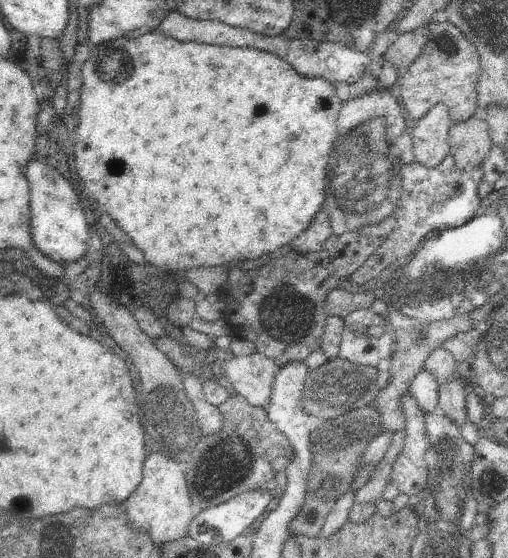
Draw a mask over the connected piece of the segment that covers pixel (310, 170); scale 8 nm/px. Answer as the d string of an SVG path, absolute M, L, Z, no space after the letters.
M157 31L149 32L148 34L136 37L135 39L128 40L127 38L121 38L103 42L93 50L90 50L90 57L83 64L82 71L82 86L81 86L81 105L79 112L79 123L76 129L73 142L69 146L69 151L76 156L75 169L77 169L77 175L83 179L82 185L85 185L85 191L91 197L99 203L101 211L111 216L111 219L133 240L133 243L143 252L145 263L153 264L161 268L167 268L170 270L185 270L201 267L201 266L221 266L221 265L233 265L236 262L244 261L246 259L259 259L262 255L270 255L281 249L283 246L289 245L299 233L303 233L313 217L317 215L319 210L324 213L330 214L332 211L338 208L338 206L329 203L325 199L325 191L327 191L327 165L329 165L329 155L333 151L335 145L343 142L343 136L338 131L338 116L344 106L344 102L337 96L336 87L327 79L322 77L306 77L297 73L297 70L284 59L281 59L277 54L266 52L257 48L248 48L245 46L229 47L219 46L217 44L204 44L201 42L190 41L180 42L176 39L167 37L163 32Z

